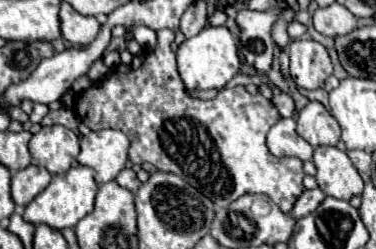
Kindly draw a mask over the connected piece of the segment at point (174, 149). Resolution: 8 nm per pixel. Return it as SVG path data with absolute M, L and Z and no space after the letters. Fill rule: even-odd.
M161 29L161 31L157 31L157 45L155 45L155 49L149 49L149 51L145 51L145 53L141 53L141 55L135 55L129 65L119 63L115 69L109 71L107 79L95 81L95 83L91 83L91 87L87 87L85 91L81 91L81 93L77 95L77 103L73 105L73 109L77 111L81 123L85 123L91 131L107 129L107 125L109 125L111 129L119 129L119 131L127 133L127 137L129 137L129 141L131 141L131 147L129 147L129 159L131 159L131 163L145 163L145 161L147 161L147 163L155 165L159 171L167 171L167 173L175 173L177 177L183 177L189 185L195 185L195 189L199 189L205 197L209 197L217 207L227 207L229 203L233 203L233 201L239 199L241 195L245 195L245 193L257 193L257 191L259 191L259 193L265 193L283 213L289 213L291 207L293 207L293 203L297 201L297 197L305 191L305 187L303 187L303 177L305 177L305 173L303 173L303 161L301 161L301 159L297 159L297 157L291 157L291 159L289 159L289 157L275 157L275 155L269 153L269 149L267 149L267 145L265 145L267 131L271 129L271 125L275 125L275 123L281 119L277 107L275 107L269 99L265 99L263 95L251 95L243 85L223 87L223 89L219 89L217 97L213 97L213 99L191 97L191 95L187 93L187 89L185 89L179 73L177 73L175 53L173 53L171 47L169 47L171 43L173 43L173 31L171 31L171 29Z

